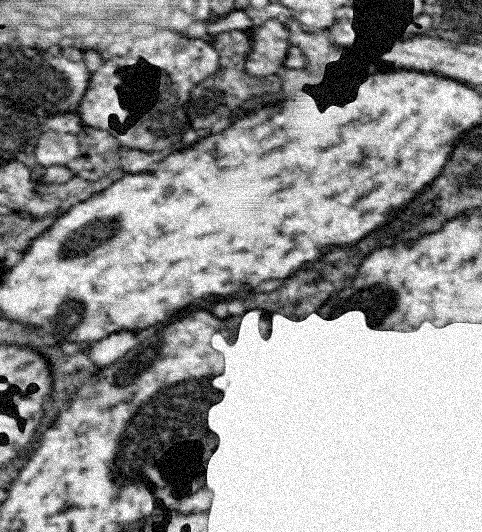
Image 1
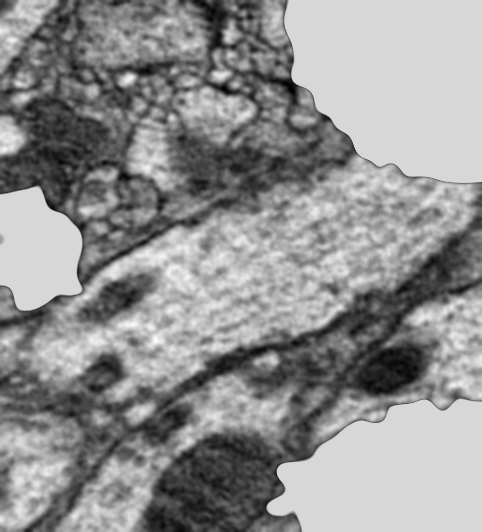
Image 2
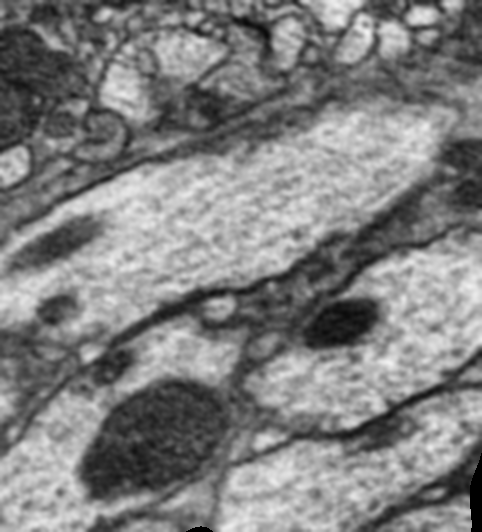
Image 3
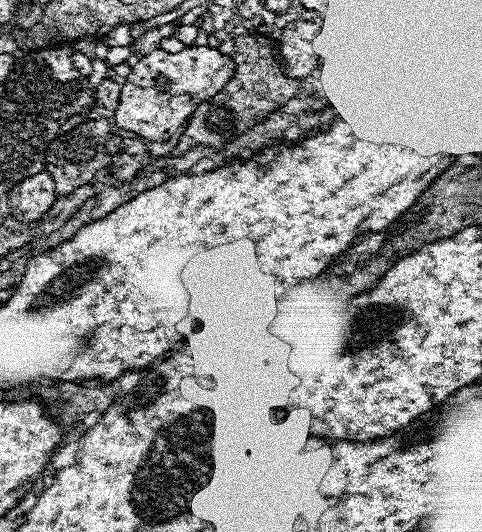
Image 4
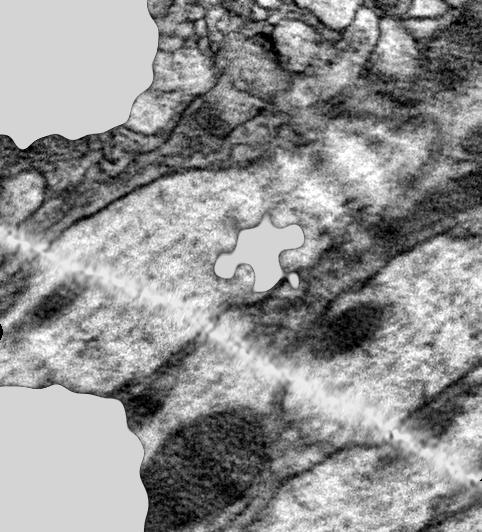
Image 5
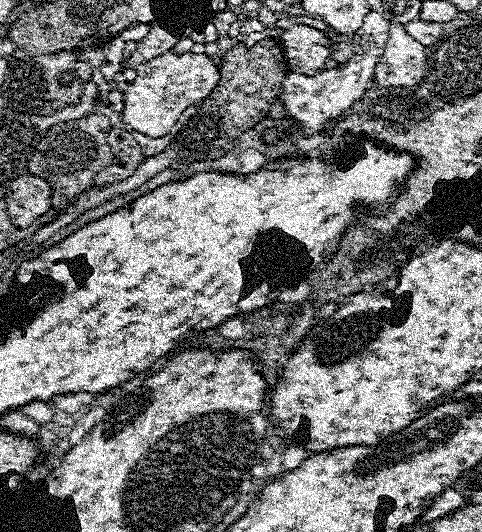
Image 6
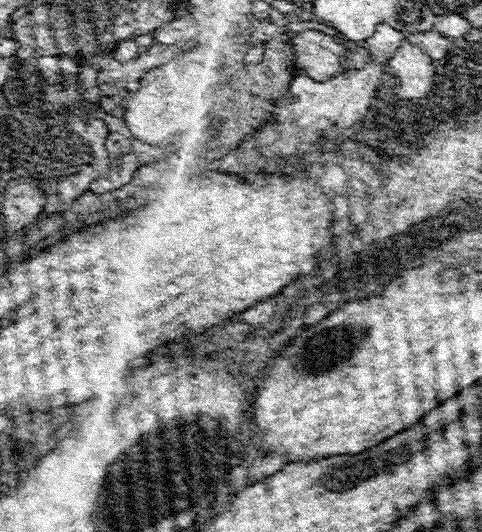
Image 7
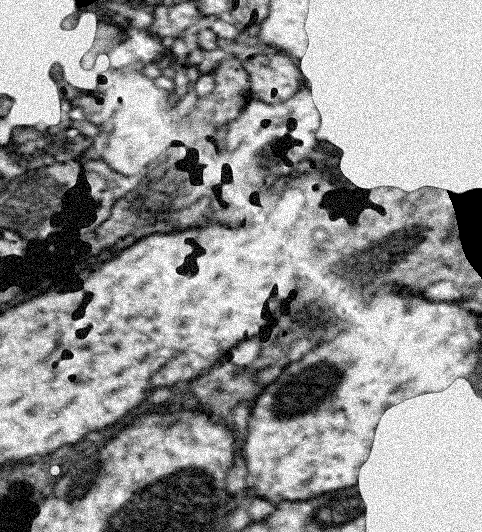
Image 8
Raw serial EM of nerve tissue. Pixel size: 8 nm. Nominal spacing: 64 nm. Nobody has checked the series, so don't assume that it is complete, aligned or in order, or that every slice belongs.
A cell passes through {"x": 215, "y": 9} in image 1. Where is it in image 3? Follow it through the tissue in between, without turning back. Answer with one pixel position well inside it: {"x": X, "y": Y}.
{"x": 241, "y": 1}

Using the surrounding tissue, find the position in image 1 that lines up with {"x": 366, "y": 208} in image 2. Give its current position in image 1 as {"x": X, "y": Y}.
{"x": 325, "y": 156}

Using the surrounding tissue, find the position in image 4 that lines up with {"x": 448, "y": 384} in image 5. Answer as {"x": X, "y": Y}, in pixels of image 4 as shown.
{"x": 456, "y": 388}

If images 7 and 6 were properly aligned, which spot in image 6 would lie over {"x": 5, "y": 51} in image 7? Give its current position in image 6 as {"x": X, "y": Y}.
{"x": 1, "y": 52}

